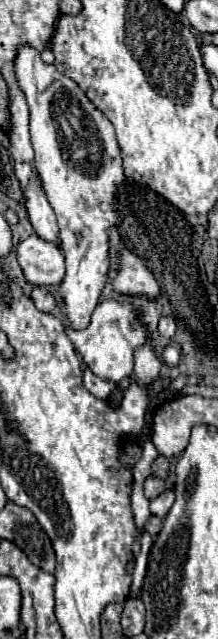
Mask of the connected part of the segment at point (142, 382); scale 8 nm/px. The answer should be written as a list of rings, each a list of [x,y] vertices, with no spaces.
[[[148,339],[146,343],[142,343],[134,351],[134,373],[132,373],[132,381],[138,383],[140,387],[148,389],[152,385],[152,381],[158,379],[160,367],[162,367],[162,361],[160,361],[160,357],[154,351],[152,339]]]

